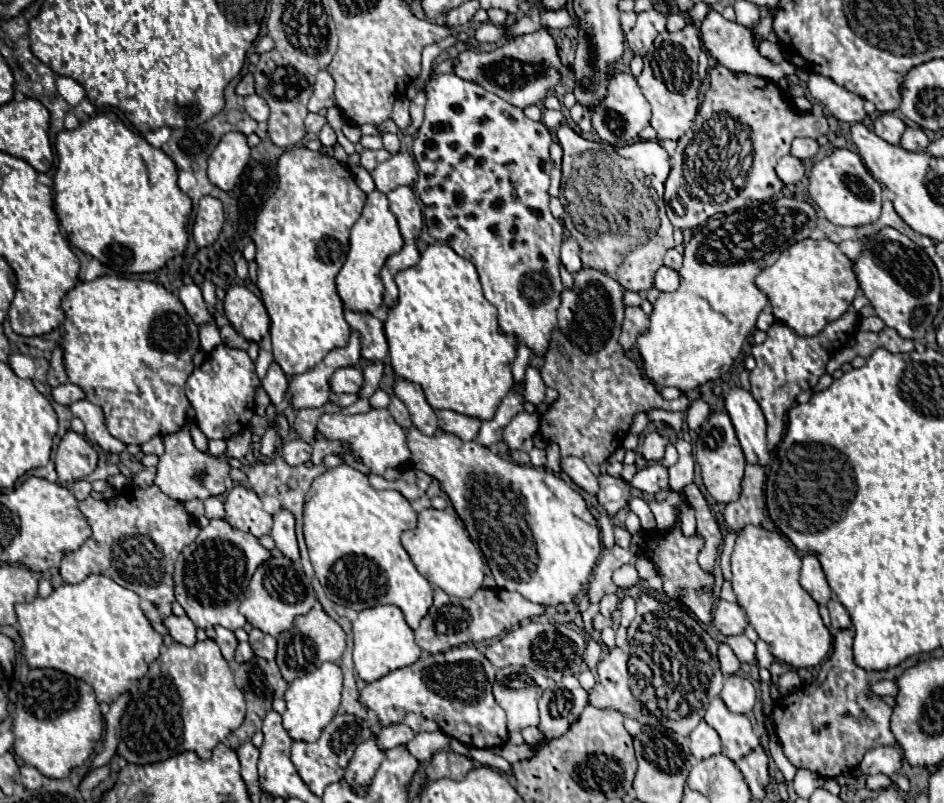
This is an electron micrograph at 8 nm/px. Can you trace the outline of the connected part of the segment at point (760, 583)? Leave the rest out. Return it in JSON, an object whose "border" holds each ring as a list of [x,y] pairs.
{"border":[[[754,524],[738,532],[732,552],[732,588],[738,604],[744,608],[750,626],[770,646],[774,658],[794,668],[808,668],[826,658],[832,634],[822,622],[818,604],[800,586],[798,574],[800,556],[784,534]]]}

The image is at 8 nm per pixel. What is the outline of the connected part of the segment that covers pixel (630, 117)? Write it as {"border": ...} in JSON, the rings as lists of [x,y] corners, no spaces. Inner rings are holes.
{"border":[[[616,70],[616,72],[608,74],[608,90],[606,90],[604,100],[592,108],[586,108],[586,114],[590,116],[596,134],[604,142],[608,142],[612,146],[626,146],[638,138],[638,134],[644,126],[648,126],[650,106],[648,106],[646,98],[642,96],[642,92],[636,84],[636,78],[632,74]]]}

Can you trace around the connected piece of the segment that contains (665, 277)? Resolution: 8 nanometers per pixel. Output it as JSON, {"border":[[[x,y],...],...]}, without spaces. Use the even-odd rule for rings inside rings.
{"border":[[[662,266],[658,272],[656,272],[656,278],[654,278],[654,286],[660,290],[660,292],[674,292],[680,284],[680,276],[676,270],[668,268],[668,266]]]}

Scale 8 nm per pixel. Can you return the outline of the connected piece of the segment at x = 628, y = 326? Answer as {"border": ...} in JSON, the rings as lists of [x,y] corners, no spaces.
{"border":[[[630,306],[626,308],[626,316],[624,316],[624,326],[622,326],[622,334],[620,334],[620,346],[624,352],[630,352],[636,346],[638,336],[648,332],[648,314],[644,314],[644,310],[640,306]]]}

